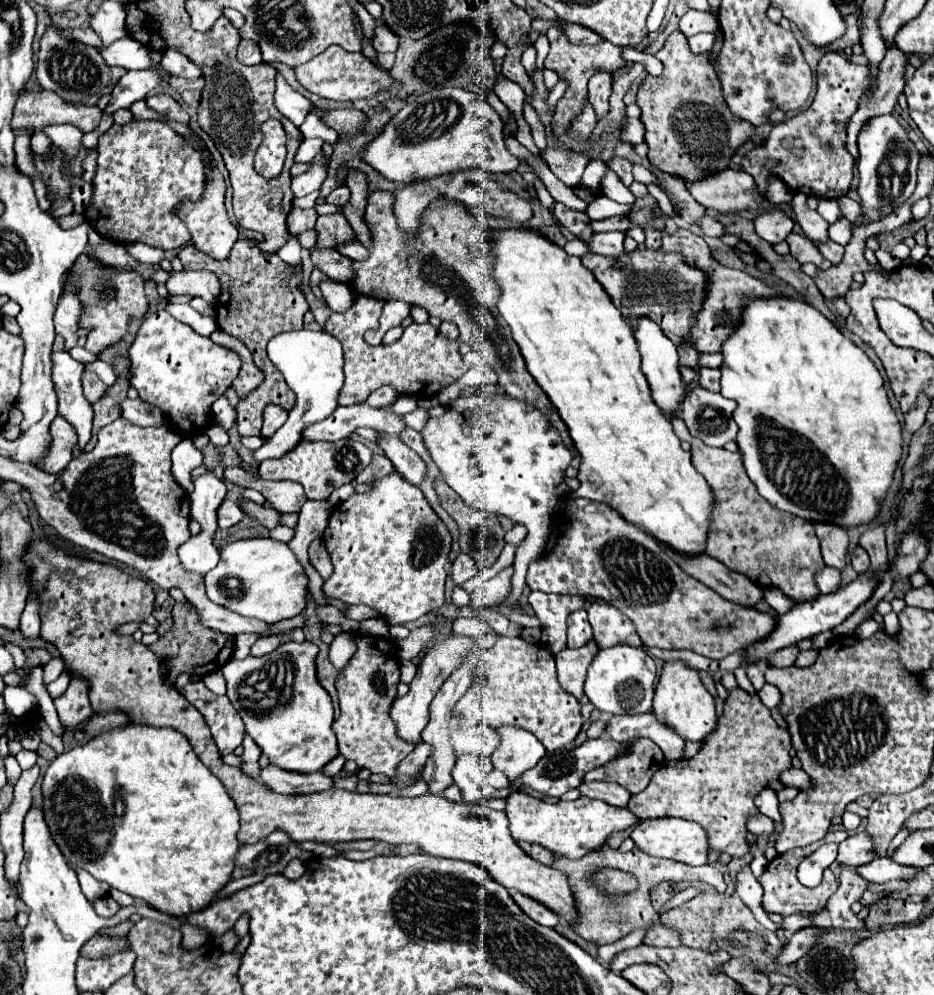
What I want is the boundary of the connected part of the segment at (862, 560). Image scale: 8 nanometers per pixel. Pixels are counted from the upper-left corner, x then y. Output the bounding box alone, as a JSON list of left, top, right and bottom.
[851,547,869,573]

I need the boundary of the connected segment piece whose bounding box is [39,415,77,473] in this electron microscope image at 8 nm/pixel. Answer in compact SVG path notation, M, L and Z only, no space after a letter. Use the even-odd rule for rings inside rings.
M55 417L51 423L51 449L43 461L39 461L39 469L47 473L61 473L67 463L73 459L73 447L77 445L75 427L65 417Z

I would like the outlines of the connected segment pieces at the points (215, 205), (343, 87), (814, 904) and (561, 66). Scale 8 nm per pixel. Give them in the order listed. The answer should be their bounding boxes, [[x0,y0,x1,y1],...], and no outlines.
[[175,155,239,259],[295,45,401,101],[759,829,849,915],[545,27,625,135]]

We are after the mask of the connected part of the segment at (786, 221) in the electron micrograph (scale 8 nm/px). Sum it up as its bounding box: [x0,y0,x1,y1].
[755,207,793,243]

